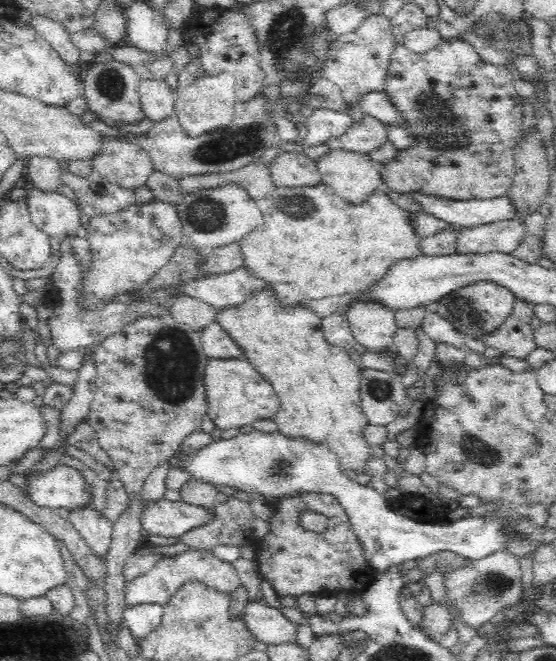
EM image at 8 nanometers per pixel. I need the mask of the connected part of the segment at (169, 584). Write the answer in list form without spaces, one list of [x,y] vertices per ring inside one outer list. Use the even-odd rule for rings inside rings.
[[[188,549],[171,557],[161,557],[146,574],[129,582],[125,590],[125,603],[128,607],[146,603],[165,605],[184,585],[191,582],[214,589],[216,593],[224,593],[224,597],[228,598],[242,586],[242,580],[232,563],[214,557],[211,551]]]

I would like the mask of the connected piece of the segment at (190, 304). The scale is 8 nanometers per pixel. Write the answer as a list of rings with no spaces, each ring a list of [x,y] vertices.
[[[182,294],[175,298],[170,310],[176,321],[200,333],[208,324],[215,322],[218,309],[203,300]]]

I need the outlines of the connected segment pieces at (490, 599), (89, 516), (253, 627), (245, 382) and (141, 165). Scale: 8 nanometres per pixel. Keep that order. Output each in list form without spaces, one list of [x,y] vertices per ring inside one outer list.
[[[508,550],[491,554],[479,559],[478,565],[472,569],[462,569],[450,578],[450,584],[445,585],[447,596],[455,603],[461,612],[461,618],[474,629],[498,614],[505,607],[511,607],[528,598],[522,583],[522,570],[519,557]]]
[[[86,506],[70,510],[67,518],[74,529],[86,540],[88,546],[100,557],[104,558],[113,539],[113,524],[103,511]]]
[[[248,600],[241,618],[255,641],[260,640],[267,645],[295,642],[297,623],[266,602]]]
[[[244,356],[238,358],[209,358],[205,368],[205,385],[211,407],[207,415],[222,431],[232,427],[244,427],[256,420],[273,418],[281,400],[268,382]]]
[[[102,136],[96,154],[89,160],[92,170],[108,182],[134,190],[146,185],[155,171],[149,152],[116,136]]]

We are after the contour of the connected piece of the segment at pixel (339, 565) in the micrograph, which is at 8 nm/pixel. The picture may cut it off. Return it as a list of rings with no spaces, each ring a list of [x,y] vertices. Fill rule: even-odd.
[[[310,493],[298,498],[281,498],[276,514],[271,518],[271,531],[256,544],[255,557],[262,580],[273,586],[278,596],[301,594],[344,593],[359,597],[366,590],[376,572],[367,559],[367,551],[355,530],[351,515],[334,494]],[[310,510],[328,518],[327,527],[320,533],[307,530],[300,523],[300,516]]]

